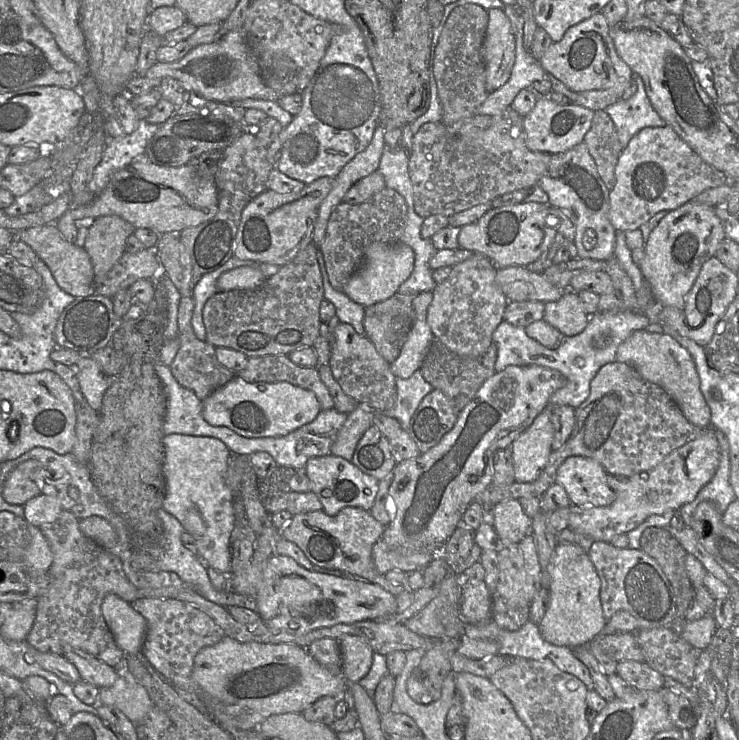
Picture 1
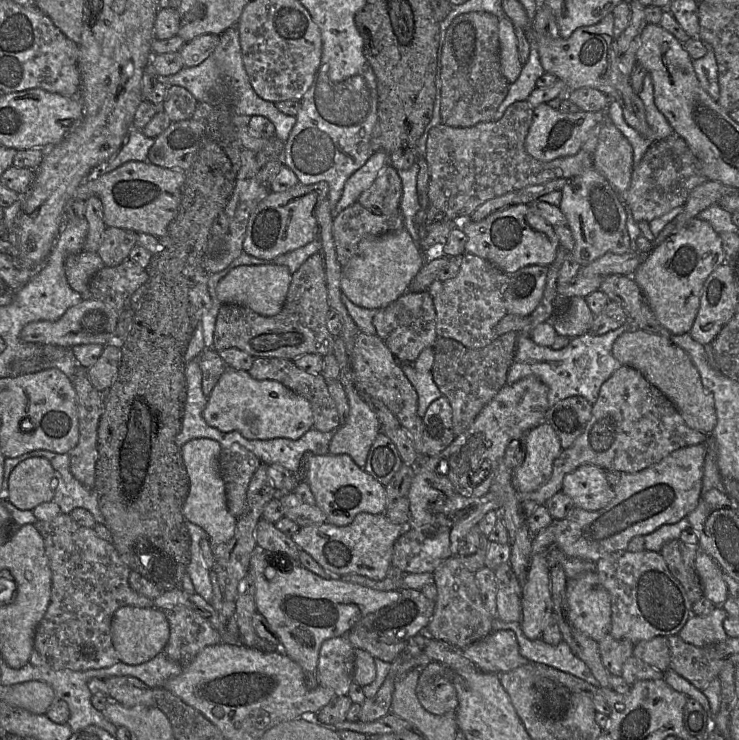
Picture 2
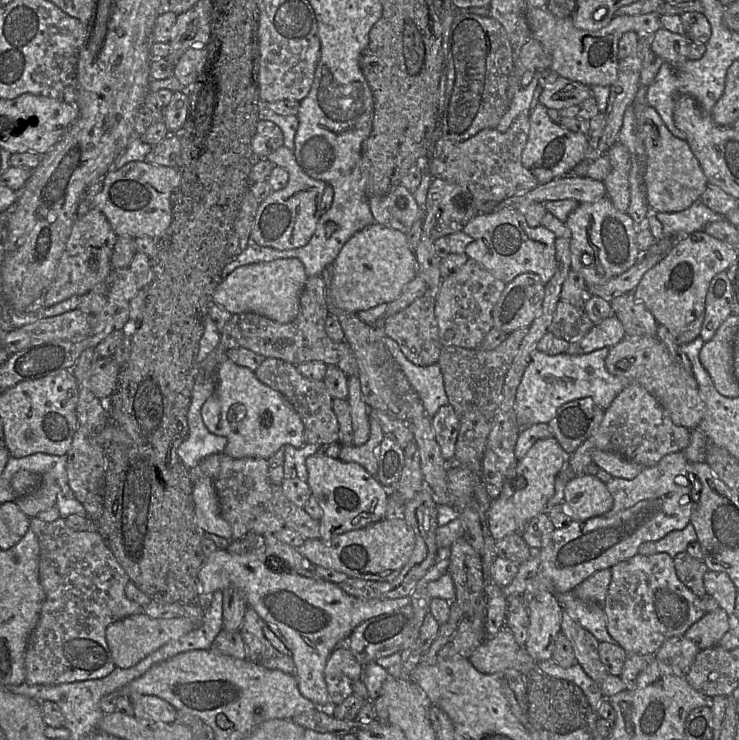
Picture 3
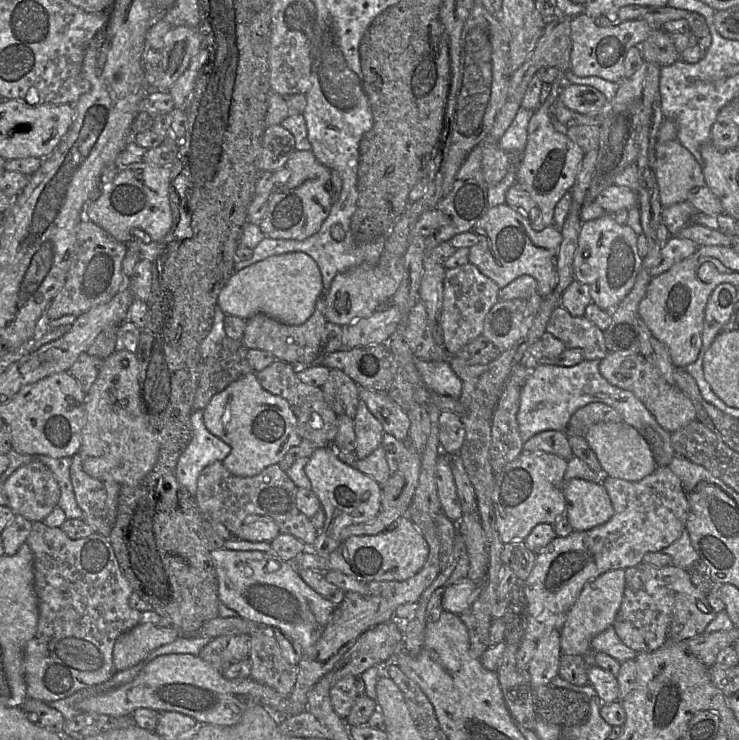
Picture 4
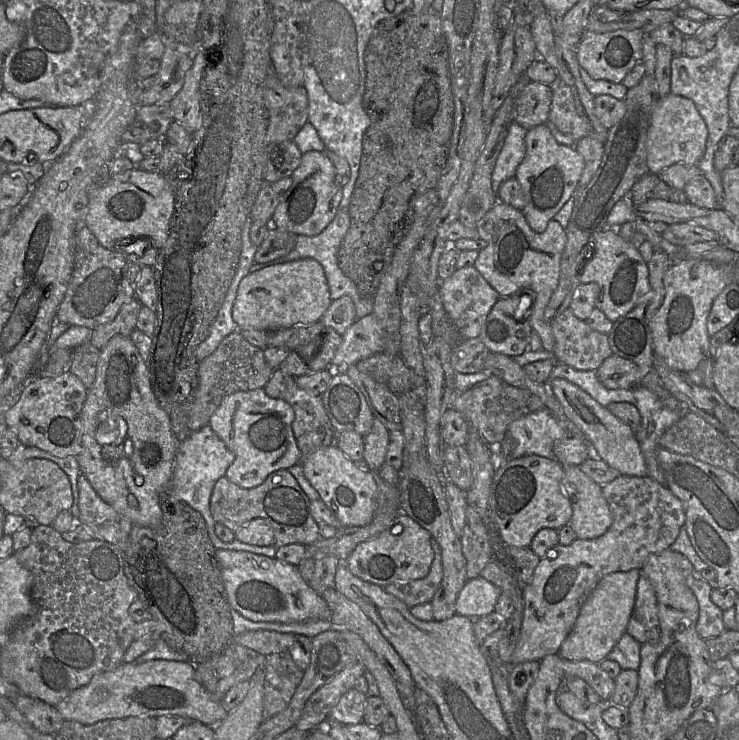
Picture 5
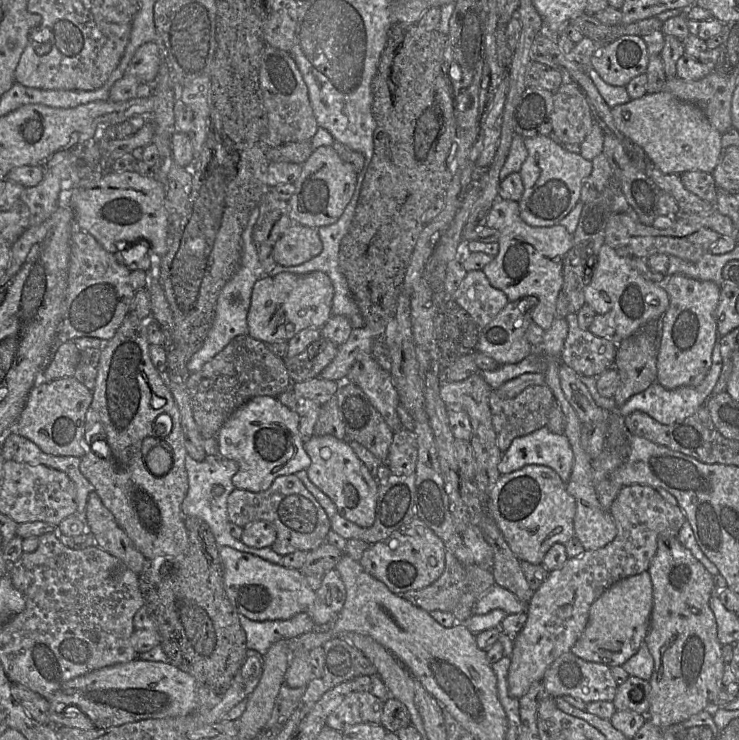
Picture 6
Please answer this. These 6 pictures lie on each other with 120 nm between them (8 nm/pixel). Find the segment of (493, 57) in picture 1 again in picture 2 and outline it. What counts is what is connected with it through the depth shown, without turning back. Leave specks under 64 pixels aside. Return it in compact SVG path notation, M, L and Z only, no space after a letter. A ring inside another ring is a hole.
M506 16L499 18L499 57L501 72L513 83L521 73L522 63L519 59L517 39L513 23Z

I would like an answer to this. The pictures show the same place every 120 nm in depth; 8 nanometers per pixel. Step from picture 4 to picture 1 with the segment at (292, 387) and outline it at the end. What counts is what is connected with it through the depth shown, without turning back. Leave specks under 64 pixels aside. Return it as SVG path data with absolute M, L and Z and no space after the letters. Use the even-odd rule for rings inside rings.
M287 355L248 357L246 368L236 374L251 383L288 382L312 391L323 410L335 408L334 400L322 382L317 368L299 366Z

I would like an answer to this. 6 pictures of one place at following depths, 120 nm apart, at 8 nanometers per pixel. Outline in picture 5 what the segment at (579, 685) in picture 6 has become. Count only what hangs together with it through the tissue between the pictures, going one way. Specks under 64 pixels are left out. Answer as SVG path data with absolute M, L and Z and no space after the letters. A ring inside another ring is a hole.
M560 659L560 669L564 677L578 677L586 681L601 697L601 702L610 702L615 690L615 680L599 664Z

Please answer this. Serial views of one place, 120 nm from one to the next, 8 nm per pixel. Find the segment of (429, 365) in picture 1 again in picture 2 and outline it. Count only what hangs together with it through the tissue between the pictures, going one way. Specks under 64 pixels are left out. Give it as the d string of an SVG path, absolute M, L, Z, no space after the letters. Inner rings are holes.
M515 331L504 333L480 349L468 348L450 338L436 339L433 345L435 355L431 373L439 390L451 404L456 436L469 428L481 410L507 384L508 370L513 362L518 335Z

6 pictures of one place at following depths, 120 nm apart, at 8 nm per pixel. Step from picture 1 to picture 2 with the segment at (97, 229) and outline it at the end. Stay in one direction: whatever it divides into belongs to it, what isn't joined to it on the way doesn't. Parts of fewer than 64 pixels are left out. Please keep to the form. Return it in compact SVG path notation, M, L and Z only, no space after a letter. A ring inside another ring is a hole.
M107 227L97 251L104 266L114 267L128 259L131 250L137 245L137 239L136 232L117 227Z

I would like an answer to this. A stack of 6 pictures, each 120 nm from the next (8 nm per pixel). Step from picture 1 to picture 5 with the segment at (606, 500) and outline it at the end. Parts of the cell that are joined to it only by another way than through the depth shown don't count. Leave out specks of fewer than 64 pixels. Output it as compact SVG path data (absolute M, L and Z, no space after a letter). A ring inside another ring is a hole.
M579 466L566 467L561 484L572 505L570 525L579 539L598 538L613 522L603 487L587 476Z

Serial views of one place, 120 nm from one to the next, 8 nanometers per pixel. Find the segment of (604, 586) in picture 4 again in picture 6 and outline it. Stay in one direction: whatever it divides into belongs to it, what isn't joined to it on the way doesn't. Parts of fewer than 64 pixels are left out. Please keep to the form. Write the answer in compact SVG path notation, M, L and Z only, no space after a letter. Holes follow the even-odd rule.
M649 572L619 580L593 602L587 625L570 652L583 660L608 667L623 666L645 642L652 609L653 588Z

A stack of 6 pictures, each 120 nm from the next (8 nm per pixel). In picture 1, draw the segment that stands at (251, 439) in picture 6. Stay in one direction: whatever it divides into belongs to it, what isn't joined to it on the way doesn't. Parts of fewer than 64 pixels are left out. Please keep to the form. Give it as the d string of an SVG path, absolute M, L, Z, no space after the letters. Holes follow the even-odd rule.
M236 375L204 402L203 417L212 426L229 428L247 438L285 436L312 422L322 410L316 395L288 382L245 381Z

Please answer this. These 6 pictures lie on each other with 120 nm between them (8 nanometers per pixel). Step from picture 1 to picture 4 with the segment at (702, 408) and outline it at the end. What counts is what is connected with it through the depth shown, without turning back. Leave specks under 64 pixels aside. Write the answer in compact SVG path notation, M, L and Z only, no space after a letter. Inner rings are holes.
M608 352L601 360L599 370L612 385L634 393L654 415L657 422L670 433L697 419L696 410L691 400L676 385L667 382L641 353Z

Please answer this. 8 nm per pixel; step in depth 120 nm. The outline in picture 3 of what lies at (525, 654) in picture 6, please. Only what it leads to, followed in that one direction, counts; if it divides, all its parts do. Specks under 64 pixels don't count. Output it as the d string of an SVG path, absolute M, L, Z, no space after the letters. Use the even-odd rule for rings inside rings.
M682 451L673 452L670 454L665 455L660 459L660 461L651 467L645 467L642 472L636 476L634 479L627 480L623 478L613 478L609 480L606 483L606 487L610 494L613 497L613 507L610 511L607 513L590 518L586 521L576 521L572 520L566 527L561 529L555 529L552 533L549 542L546 546L544 546L540 550L540 566L538 573L534 580L532 581L532 584L528 587L526 593L537 593L537 592L555 592L555 594L563 594L566 592L573 591L578 585L580 585L583 581L585 581L587 578L589 578L591 575L596 573L599 570L603 569L610 569L617 563L624 561L626 559L629 559L636 554L638 554L638 548L639 546L644 542L656 542L666 536L668 533L676 530L682 530L687 526L687 524L690 522L691 514L693 512L694 504L693 504L693 498L692 494L695 494L695 485L698 485L698 481L695 478L695 476L691 473L689 473L686 469L686 465L688 464L688 461Z

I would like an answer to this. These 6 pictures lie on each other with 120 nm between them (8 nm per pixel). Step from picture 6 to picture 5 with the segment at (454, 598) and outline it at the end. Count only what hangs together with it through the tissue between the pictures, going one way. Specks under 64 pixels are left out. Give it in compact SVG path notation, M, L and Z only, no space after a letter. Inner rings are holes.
M433 537L431 538L431 546L434 558L427 576L422 579L392 583L383 587L387 593L400 599L410 608L415 605L430 603L442 581L441 548Z

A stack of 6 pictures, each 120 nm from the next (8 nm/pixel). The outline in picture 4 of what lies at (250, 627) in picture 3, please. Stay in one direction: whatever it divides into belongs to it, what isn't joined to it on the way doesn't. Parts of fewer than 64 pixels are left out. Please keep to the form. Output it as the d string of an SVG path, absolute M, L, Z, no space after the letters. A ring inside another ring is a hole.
M261 627L249 635L250 675L284 697L291 693L298 666L287 662L274 638L274 627Z

